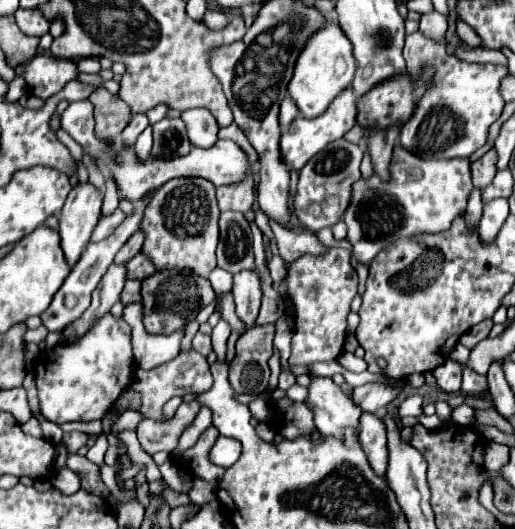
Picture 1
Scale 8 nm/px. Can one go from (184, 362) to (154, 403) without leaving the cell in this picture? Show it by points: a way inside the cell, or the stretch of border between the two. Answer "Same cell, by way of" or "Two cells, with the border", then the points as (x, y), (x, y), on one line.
Same cell, by way of (166, 380)

